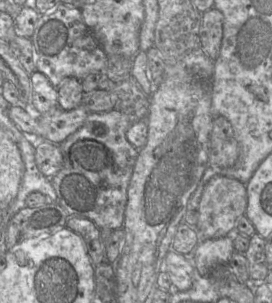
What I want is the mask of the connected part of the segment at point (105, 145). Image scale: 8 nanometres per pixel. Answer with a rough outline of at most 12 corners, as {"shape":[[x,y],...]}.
{"shape":[[117,109],[60,143],[70,216],[123,228],[139,151]]}

